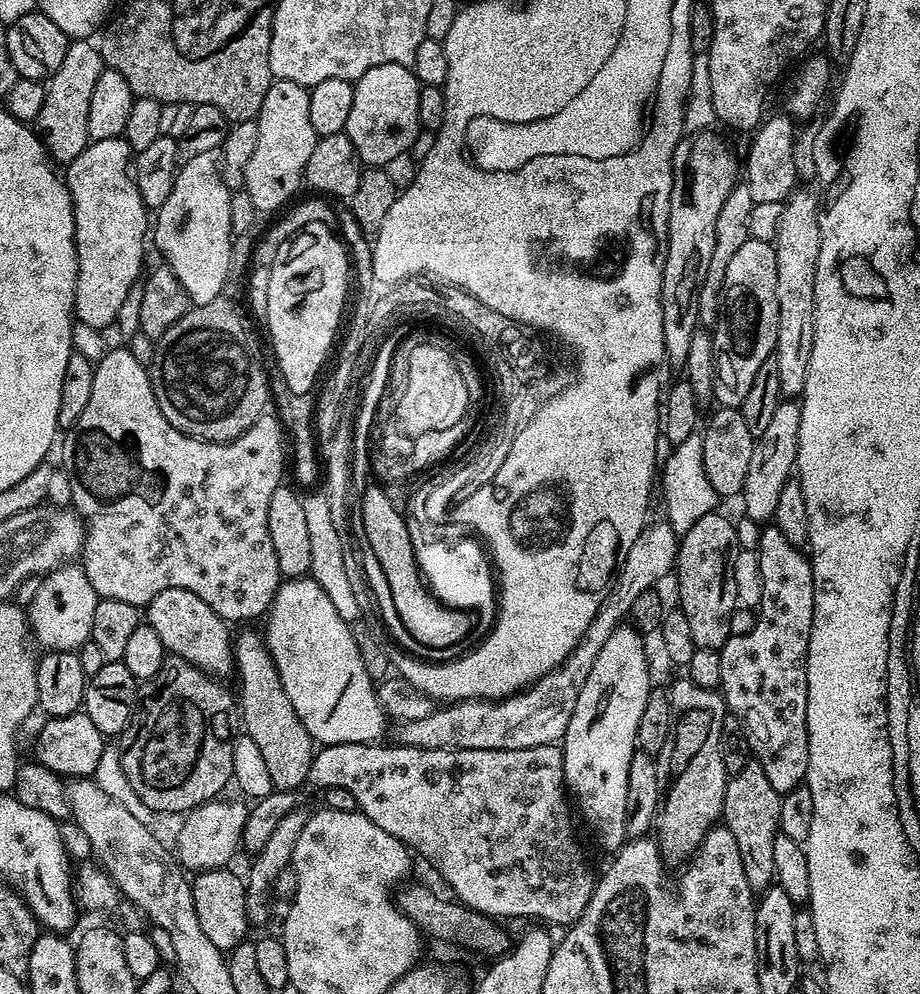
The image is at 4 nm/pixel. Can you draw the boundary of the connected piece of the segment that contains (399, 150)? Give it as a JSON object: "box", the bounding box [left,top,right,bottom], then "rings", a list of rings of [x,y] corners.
{"box":[344,64,421,166],"rings":[[[407,64],[374,66],[354,84],[354,102],[344,131],[354,146],[356,155],[368,166],[382,166],[390,158],[409,151],[419,134],[418,94],[421,83]]]}

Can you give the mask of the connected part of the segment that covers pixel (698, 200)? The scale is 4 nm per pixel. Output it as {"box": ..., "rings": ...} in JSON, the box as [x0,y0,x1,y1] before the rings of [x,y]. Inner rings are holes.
{"box":[662,130,742,366],"rings":[[[705,130],[691,137],[692,149],[688,152],[688,169],[684,176],[677,175],[675,187],[668,203],[668,242],[664,253],[662,274],[662,342],[670,365],[682,366],[686,362],[690,342],[700,325],[698,298],[706,270],[710,270],[710,254],[714,254],[716,229],[720,227],[722,206],[730,198],[738,183],[736,175],[742,172],[736,165],[736,156],[728,144],[716,133]]]}

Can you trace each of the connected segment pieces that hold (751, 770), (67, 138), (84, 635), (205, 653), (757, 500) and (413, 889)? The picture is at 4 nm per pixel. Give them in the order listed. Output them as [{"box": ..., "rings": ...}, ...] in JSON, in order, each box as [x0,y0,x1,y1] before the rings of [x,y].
[{"box":[723,758,781,894],"rings":[[[754,758],[738,770],[738,774],[727,777],[725,786],[723,827],[734,834],[738,842],[738,854],[742,854],[742,870],[746,870],[746,882],[750,882],[753,893],[759,894],[773,887],[776,879],[774,870],[774,838],[780,830],[781,793],[770,786],[766,770]]]},{"box":[34,39,105,162],"rings":[[[91,39],[72,40],[62,57],[62,66],[58,66],[55,74],[46,81],[42,110],[38,110],[34,128],[44,144],[44,151],[53,161],[71,162],[90,143],[86,126],[86,118],[90,114],[90,93],[98,83],[98,74],[102,74],[105,67],[99,47]]]},{"box":[26,562,98,652],"rings":[[[69,562],[53,572],[48,573],[39,581],[40,589],[32,600],[32,605],[27,605],[26,615],[34,640],[41,644],[41,649],[49,652],[74,652],[79,650],[89,640],[92,631],[90,625],[94,623],[94,606],[98,599],[94,586],[90,586],[90,578],[86,578],[83,567],[79,563]]]},{"box":[146,590,234,678],"rings":[[[162,590],[158,598],[147,604],[146,622],[154,626],[158,638],[162,638],[165,653],[180,656],[187,664],[207,672],[213,678],[233,675],[234,636],[231,631],[228,633],[229,621],[214,614],[214,610],[210,610],[210,606],[206,606],[198,594],[190,594],[190,590]]]},{"box":[742,398,802,522],"rings":[[[784,398],[774,410],[766,430],[762,430],[762,434],[755,437],[754,454],[750,454],[750,470],[746,473],[742,493],[744,512],[750,519],[768,522],[775,517],[782,486],[786,486],[786,482],[794,476],[801,422],[802,414],[799,403],[795,399]]]},{"box":[394,884,512,958],"rings":[[[414,884],[408,887],[405,891],[399,889],[394,896],[396,902],[396,908],[404,916],[410,918],[415,922],[416,926],[421,928],[427,935],[428,933],[444,942],[458,942],[464,946],[469,945],[472,949],[488,954],[490,958],[495,958],[497,956],[504,955],[505,952],[511,948],[512,938],[509,936],[496,924],[491,917],[483,915],[481,912],[474,911],[472,908],[466,907],[464,904],[461,904],[460,901],[446,897],[442,898],[428,890],[422,884]]]}]

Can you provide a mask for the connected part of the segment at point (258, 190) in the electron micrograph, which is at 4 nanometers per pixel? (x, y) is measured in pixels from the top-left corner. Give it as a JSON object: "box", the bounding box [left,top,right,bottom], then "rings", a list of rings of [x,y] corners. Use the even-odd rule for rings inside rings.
{"box":[243,79,317,213],"rings":[[[273,79],[270,90],[266,90],[266,98],[262,98],[260,115],[256,117],[258,126],[258,146],[254,149],[254,155],[246,166],[246,178],[243,189],[248,191],[250,199],[256,207],[257,213],[272,212],[280,208],[296,191],[300,184],[305,183],[304,167],[310,162],[310,154],[314,154],[314,146],[317,142],[316,131],[310,122],[310,98],[309,89],[303,88],[298,82]]]}

